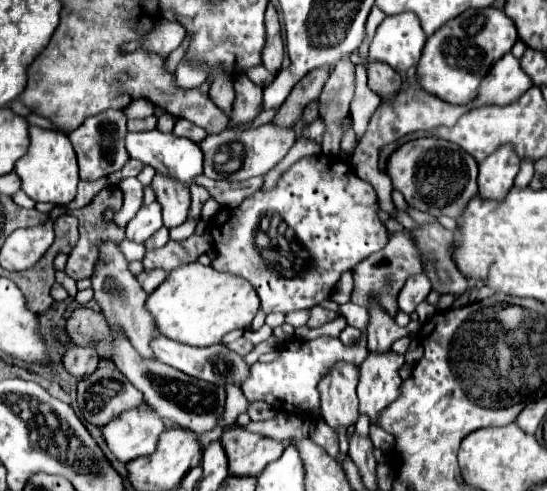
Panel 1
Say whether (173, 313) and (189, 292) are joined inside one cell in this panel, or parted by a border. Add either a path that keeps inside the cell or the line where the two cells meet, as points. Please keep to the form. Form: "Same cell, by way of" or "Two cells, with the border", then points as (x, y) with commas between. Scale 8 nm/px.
Same cell, by way of (178, 301)

